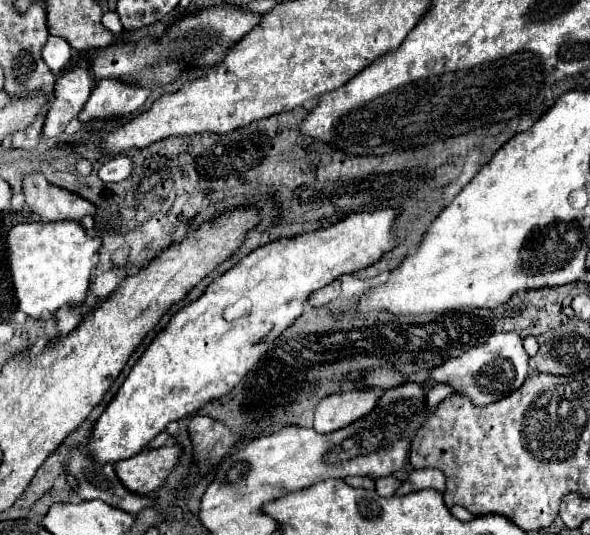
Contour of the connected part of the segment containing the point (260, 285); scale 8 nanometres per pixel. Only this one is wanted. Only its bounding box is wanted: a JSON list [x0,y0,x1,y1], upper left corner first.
[89,209,399,463]

